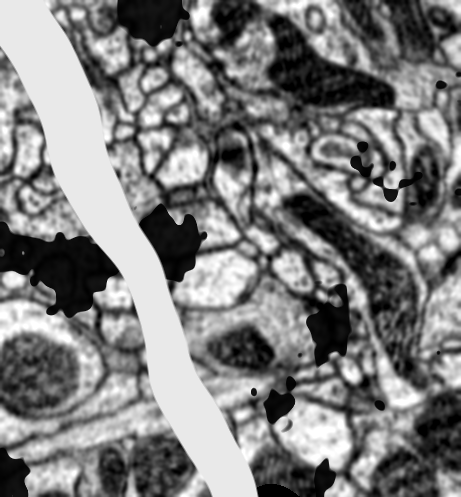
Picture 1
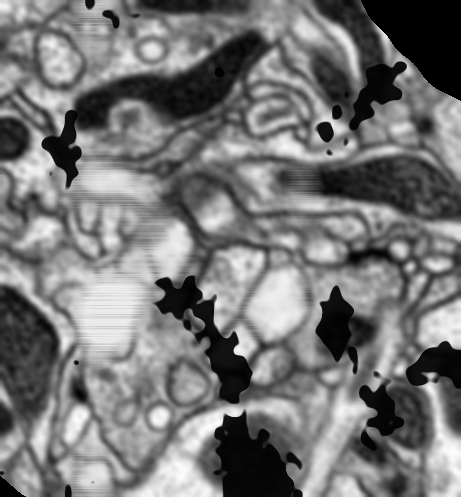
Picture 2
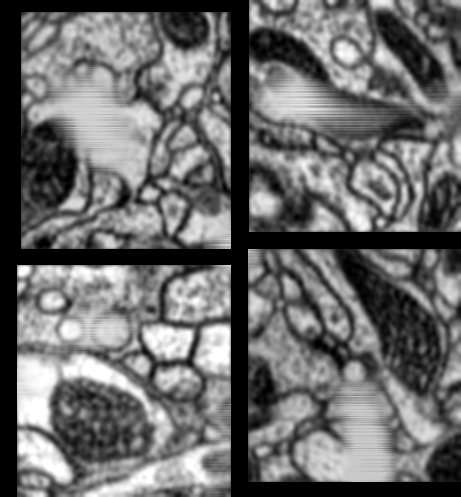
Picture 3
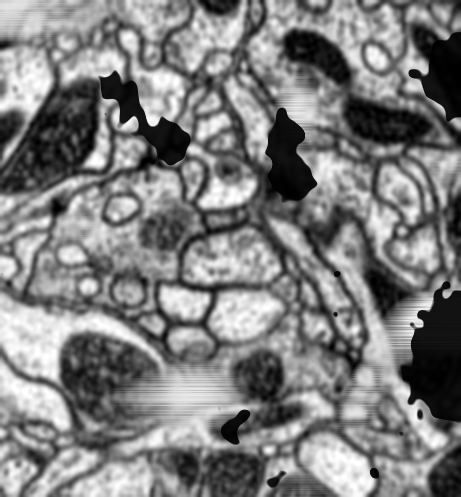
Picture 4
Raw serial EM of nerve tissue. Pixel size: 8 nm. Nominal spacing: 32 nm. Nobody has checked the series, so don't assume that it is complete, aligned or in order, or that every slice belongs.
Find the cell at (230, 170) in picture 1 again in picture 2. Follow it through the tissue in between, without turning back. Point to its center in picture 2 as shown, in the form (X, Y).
(213, 208)

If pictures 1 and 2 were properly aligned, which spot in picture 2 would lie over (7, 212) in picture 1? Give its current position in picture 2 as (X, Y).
(109, 368)

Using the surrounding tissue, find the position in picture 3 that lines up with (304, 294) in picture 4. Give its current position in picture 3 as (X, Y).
(287, 294)

